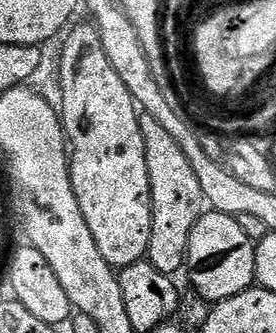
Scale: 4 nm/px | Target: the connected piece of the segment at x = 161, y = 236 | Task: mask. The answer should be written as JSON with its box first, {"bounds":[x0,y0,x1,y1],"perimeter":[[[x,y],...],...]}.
{"bounds":[139,112,205,278],"perimeter":[[[140,112],[139,122],[141,139],[145,139],[145,167],[149,167],[151,184],[151,230],[145,260],[165,276],[174,278],[175,273],[184,272],[189,235],[193,235],[193,227],[205,212],[201,183],[186,158],[185,151],[177,147],[177,139],[173,139],[173,135],[169,135],[169,131],[165,131],[165,127],[161,127],[157,119],[153,119],[153,115]]]}

